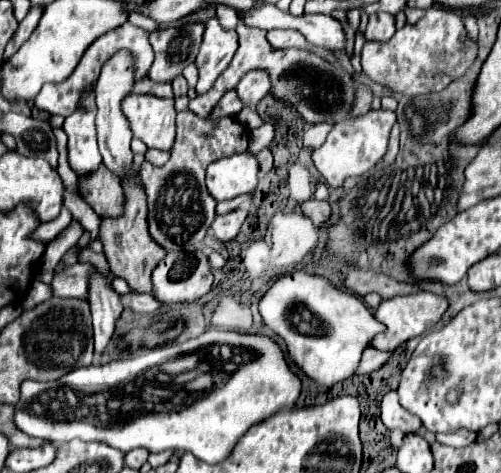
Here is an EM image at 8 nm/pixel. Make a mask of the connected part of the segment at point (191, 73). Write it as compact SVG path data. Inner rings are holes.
M192 63L192 65L188 65L186 69L184 69L184 73L182 73L184 77L186 77L186 81L188 81L188 87L190 87L190 91L188 91L188 97L192 99L196 93L194 93L194 87L196 87L196 81L198 81L198 67Z

